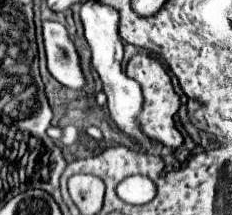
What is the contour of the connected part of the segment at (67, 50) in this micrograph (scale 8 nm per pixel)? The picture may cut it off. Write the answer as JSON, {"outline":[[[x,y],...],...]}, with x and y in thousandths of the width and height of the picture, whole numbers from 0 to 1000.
{"outline":[[[185,98],[185,181],[211,340],[297,414],[366,414],[375,367],[349,321],[349,274],[280,116],[246,98]]]}

